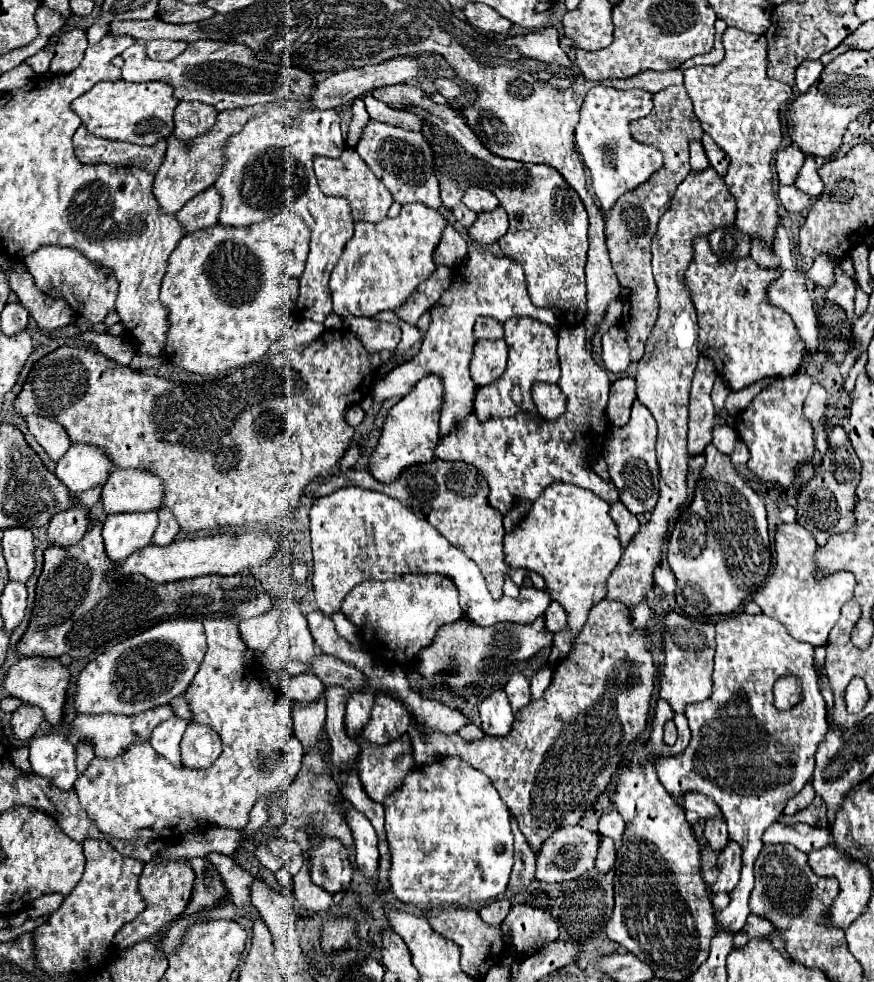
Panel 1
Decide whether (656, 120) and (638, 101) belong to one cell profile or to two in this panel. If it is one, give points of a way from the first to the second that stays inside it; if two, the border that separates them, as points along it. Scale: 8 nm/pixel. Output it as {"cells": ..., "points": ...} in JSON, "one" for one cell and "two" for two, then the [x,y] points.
{"cells":"two","points":[[625,194],[650,180],[664,165],[663,154],[658,148],[638,142],[630,132],[630,124],[633,121],[645,118],[652,112],[653,95]]}

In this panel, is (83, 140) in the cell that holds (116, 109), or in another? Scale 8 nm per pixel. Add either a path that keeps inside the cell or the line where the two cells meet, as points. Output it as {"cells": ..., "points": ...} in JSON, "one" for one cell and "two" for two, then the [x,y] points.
{"cells":"two","points":[[82,125],[94,136],[115,141],[128,141],[137,145],[153,146],[160,140],[166,139]]}

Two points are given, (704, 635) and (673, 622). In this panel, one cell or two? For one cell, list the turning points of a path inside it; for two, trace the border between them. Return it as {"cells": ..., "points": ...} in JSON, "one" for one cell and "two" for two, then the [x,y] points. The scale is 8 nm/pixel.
{"cells":"one","points":[[691,625]]}

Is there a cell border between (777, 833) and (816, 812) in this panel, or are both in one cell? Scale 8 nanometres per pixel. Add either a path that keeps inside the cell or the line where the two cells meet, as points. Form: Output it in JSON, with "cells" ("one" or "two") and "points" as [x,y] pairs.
{"cells":"two","points":[[777,821],[780,824],[785,825],[802,823],[808,824],[808,826],[822,828],[830,826]]}

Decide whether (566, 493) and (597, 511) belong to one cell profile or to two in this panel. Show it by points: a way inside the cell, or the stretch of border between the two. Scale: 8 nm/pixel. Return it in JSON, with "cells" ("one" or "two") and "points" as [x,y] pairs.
{"cells":"one","points":[[579,497]]}

